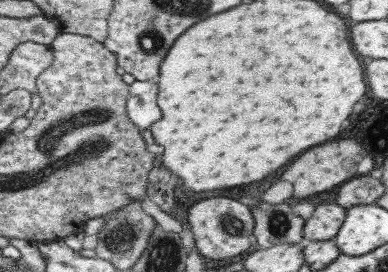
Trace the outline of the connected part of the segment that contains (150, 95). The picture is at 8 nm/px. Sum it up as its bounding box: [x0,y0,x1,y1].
[125,80,162,130]

